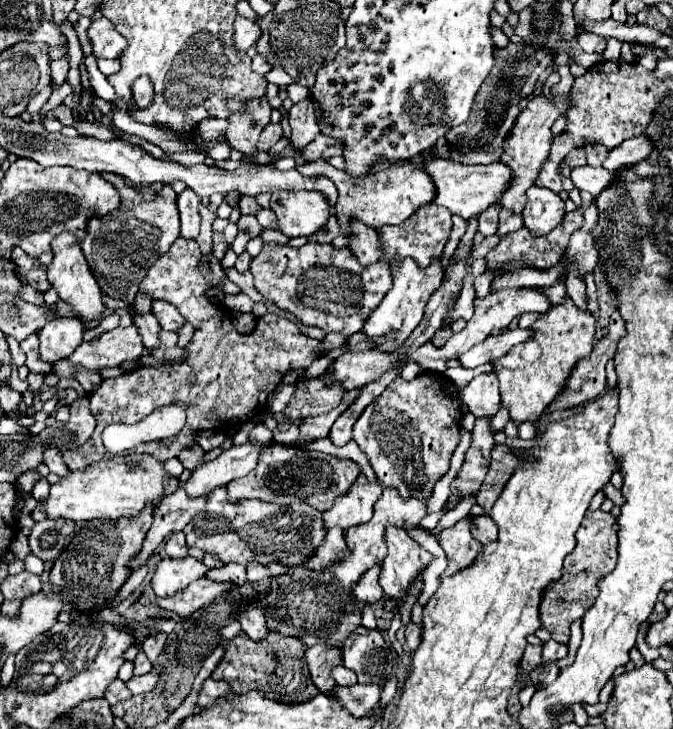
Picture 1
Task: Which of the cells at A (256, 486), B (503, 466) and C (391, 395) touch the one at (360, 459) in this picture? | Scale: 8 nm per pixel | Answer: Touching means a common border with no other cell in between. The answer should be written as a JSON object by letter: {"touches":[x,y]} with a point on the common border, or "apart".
{"A":{"touches":[336,457]},"B":"apart","C":{"touches":[369,461]}}

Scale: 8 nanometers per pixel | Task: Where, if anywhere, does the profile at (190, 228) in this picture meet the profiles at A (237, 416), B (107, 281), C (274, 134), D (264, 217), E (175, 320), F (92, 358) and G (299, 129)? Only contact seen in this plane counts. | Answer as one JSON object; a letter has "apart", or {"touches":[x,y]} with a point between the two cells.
{"A":{"touches":[187,239]},"B":{"touches":[178,215]},"C":"apart","D":"apart","E":"apart","F":"apart","G":"apart"}

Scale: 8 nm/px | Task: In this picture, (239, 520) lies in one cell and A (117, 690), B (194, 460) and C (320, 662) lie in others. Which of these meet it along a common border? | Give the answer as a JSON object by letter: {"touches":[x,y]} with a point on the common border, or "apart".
{"A":"apart","B":"apart","C":"apart"}

